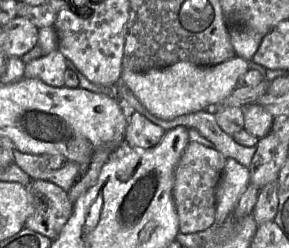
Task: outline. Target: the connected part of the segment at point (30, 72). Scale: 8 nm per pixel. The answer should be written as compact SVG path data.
M58 49L26 63L24 78L39 79L50 86L63 87L67 69L66 57Z

